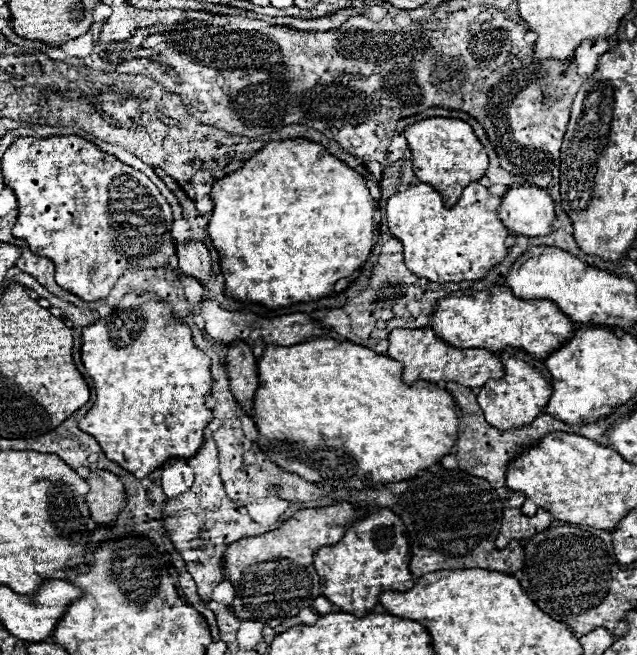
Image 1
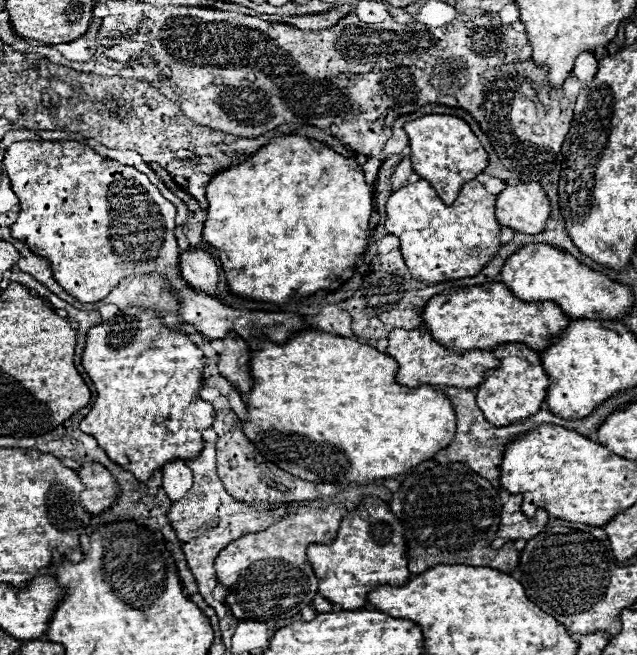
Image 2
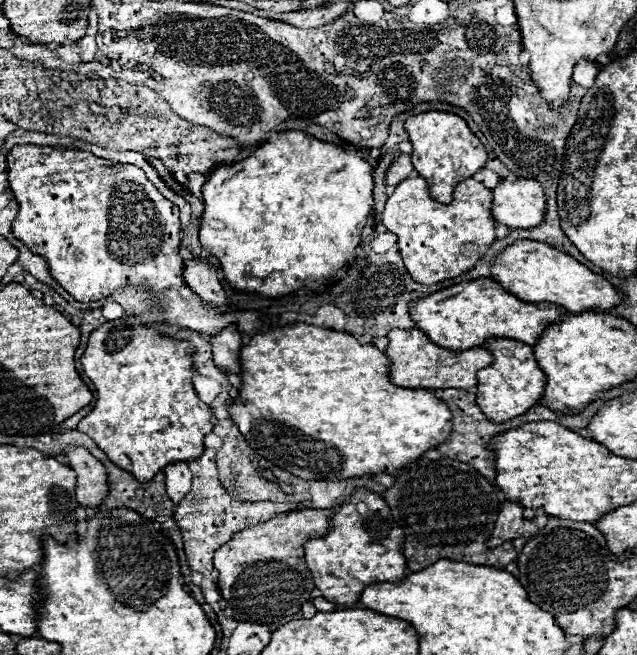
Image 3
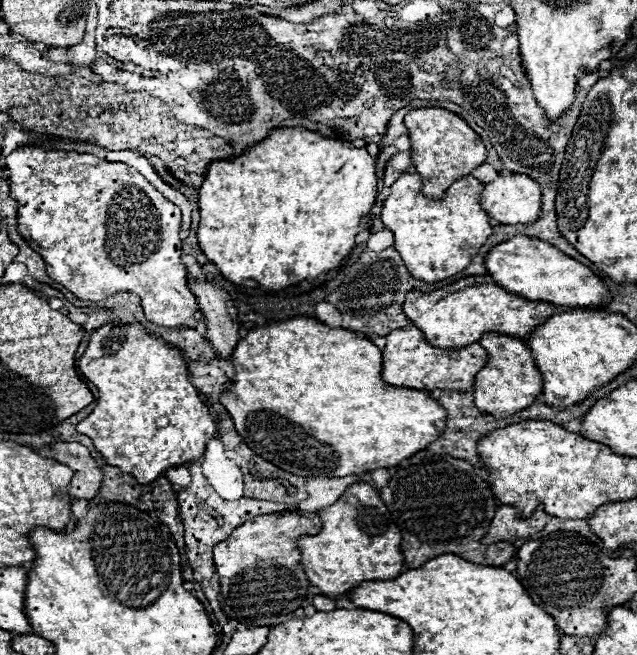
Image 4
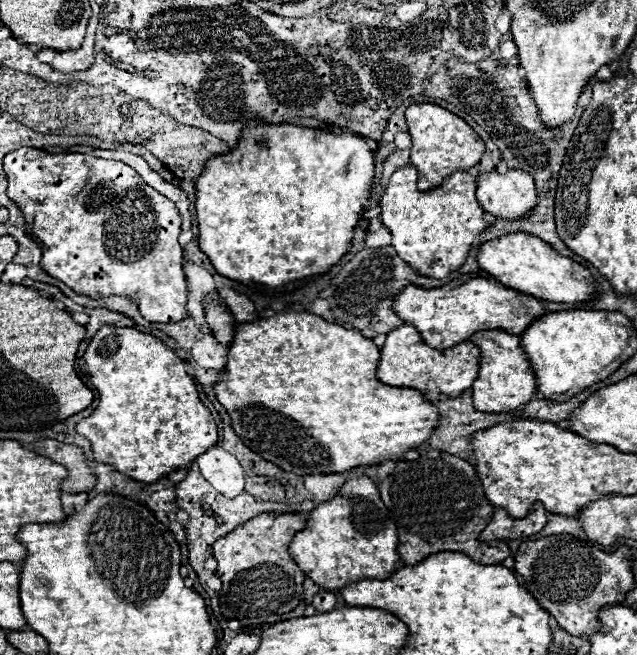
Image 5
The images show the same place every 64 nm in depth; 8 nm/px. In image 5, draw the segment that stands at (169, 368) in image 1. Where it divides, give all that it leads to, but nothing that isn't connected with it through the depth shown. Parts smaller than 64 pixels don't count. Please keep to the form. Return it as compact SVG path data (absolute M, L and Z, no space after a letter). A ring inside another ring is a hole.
M104 326L80 358L80 370L90 376L90 382L100 392L98 408L76 426L76 432L90 440L96 462L110 464L138 482L156 482L172 470L188 468L218 442L218 426L210 410L200 402L196 384L188 376L182 358L156 336L138 332L136 328Z

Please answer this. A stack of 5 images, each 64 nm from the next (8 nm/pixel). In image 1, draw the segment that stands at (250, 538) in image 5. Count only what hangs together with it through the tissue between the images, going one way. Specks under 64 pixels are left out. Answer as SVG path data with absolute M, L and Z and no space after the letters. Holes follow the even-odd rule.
M340 502L326 508L304 508L298 510L290 520L282 522L276 530L232 542L224 552L222 572L224 578L234 586L232 610L236 618L258 622L282 622L286 618L298 616L302 608L312 606L312 600L322 594L320 576L312 568L314 550L320 546L336 544L344 536L344 528L366 512L368 508L354 508L348 502Z

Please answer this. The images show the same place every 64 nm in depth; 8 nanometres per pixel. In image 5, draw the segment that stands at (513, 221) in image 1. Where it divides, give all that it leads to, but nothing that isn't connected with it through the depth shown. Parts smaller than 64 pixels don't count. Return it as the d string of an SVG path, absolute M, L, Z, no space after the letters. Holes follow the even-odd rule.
M522 170L480 172L476 176L480 206L496 218L520 218L536 206L534 178Z

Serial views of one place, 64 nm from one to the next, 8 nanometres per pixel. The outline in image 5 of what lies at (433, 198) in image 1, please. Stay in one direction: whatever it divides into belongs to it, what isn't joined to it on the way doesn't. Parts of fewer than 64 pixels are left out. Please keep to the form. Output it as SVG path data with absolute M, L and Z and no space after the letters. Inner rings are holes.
M414 166L398 168L390 176L388 188L380 198L380 210L382 210L380 218L382 218L382 224L392 234L392 248L402 260L408 260L408 264L412 264L412 268L416 268L424 276L444 278L464 264L474 238L488 226L488 222L484 222L484 210L476 200L476 180L468 172L452 172L450 176L444 178L440 186L430 188L428 192L420 192L416 182L418 182L418 170Z

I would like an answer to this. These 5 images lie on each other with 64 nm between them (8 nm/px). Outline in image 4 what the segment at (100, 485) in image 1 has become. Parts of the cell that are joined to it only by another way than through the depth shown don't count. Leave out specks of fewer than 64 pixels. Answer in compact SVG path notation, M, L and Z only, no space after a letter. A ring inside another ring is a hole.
M54 442L54 444L46 446L42 452L46 456L54 458L56 462L66 464L74 470L74 476L68 484L68 494L72 498L92 500L98 494L102 474L86 446L82 446L78 442Z

